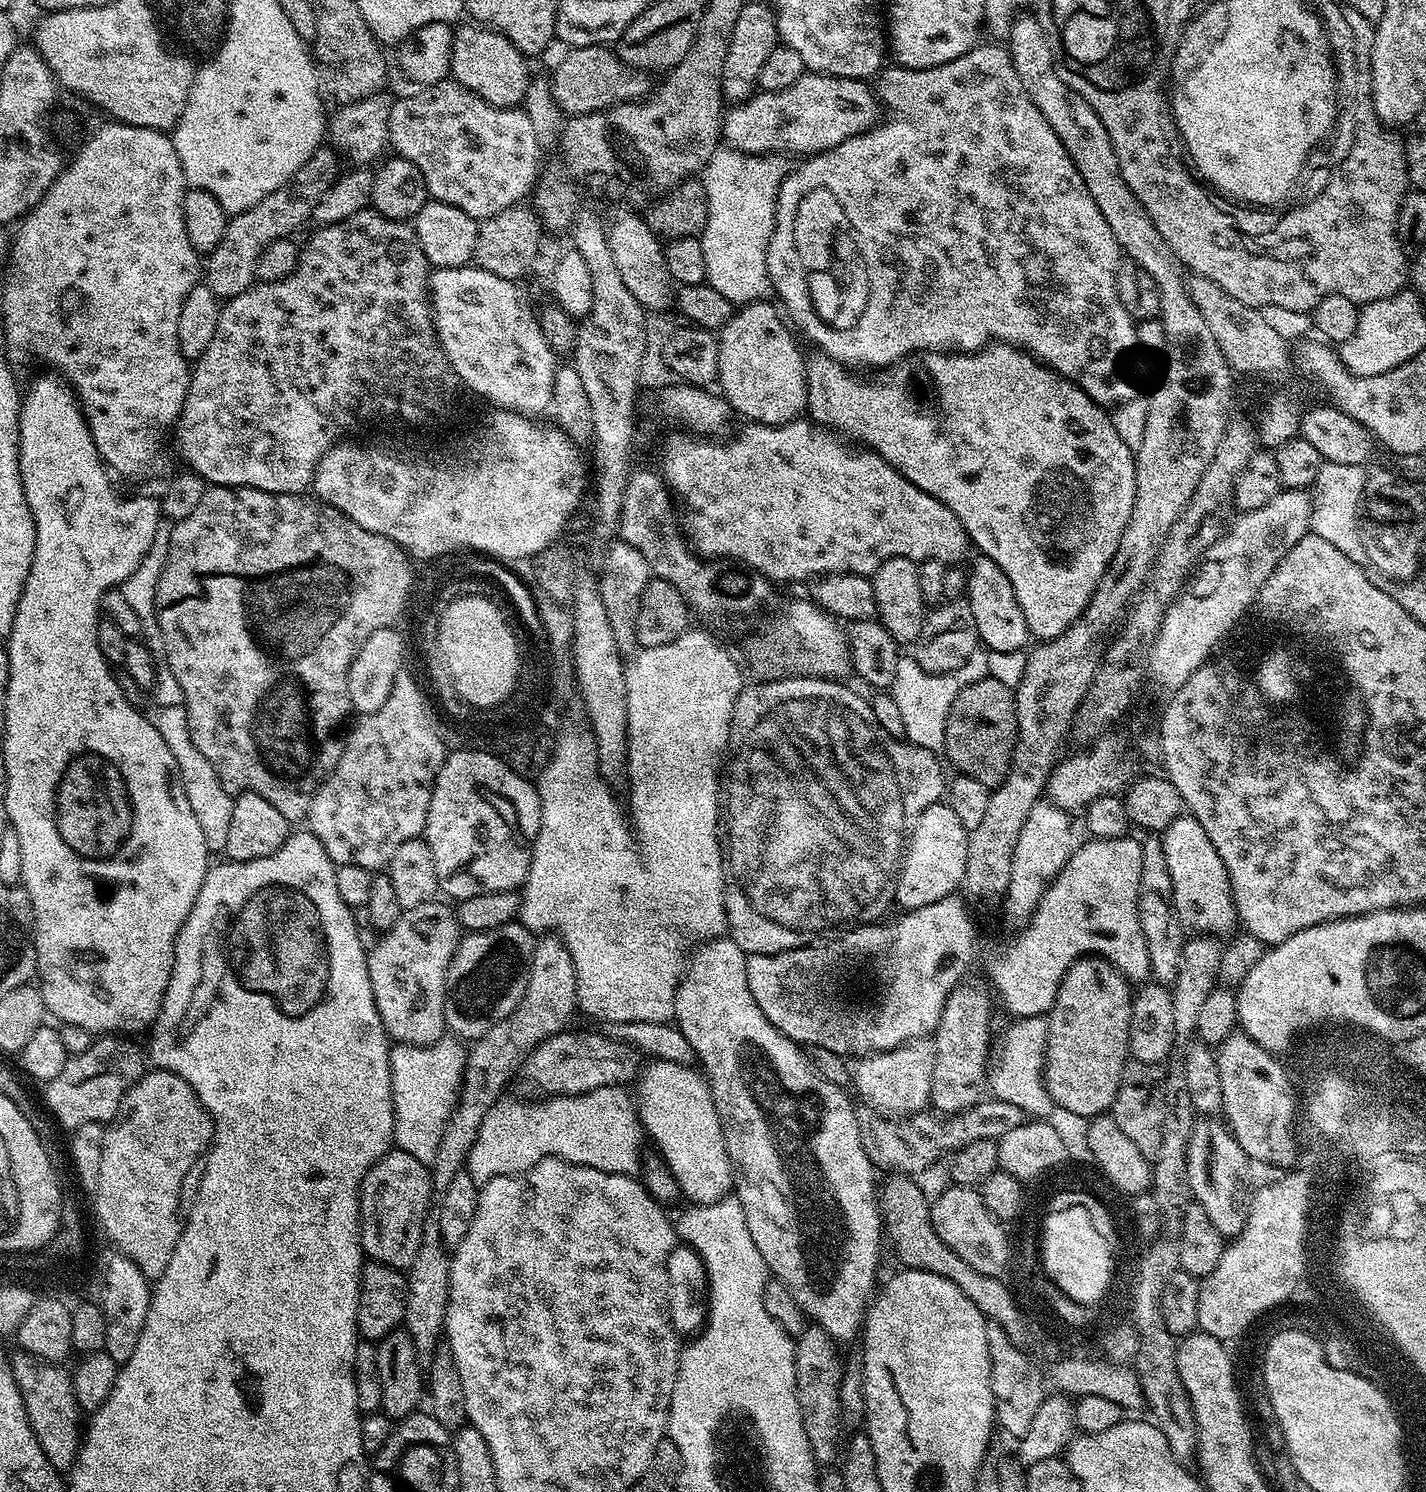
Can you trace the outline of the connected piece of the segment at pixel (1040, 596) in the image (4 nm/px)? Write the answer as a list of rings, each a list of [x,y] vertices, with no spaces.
[[[993,342],[979,352],[967,354],[946,352],[913,354],[899,360],[897,364],[890,364],[887,368],[877,371],[873,375],[876,376],[873,380],[863,380],[860,377],[863,375],[850,374],[845,365],[837,360],[831,360],[829,356],[815,355],[809,355],[806,360],[807,415],[815,423],[863,446],[867,451],[876,452],[891,468],[898,470],[898,474],[902,474],[914,486],[918,486],[918,490],[938,498],[938,502],[945,504],[968,531],[968,539],[974,545],[975,551],[981,556],[988,556],[994,562],[998,562],[1002,574],[1010,578],[1010,586],[1018,598],[1018,606],[1022,606],[1028,631],[1037,641],[1052,640],[1058,634],[1062,634],[1062,630],[1069,628],[1083,614],[1084,607],[1090,602],[1094,594],[1094,586],[1098,586],[1114,550],[1118,550],[1118,538],[1122,538],[1122,530],[1126,530],[1130,522],[1130,514],[1134,510],[1136,489],[1134,449],[1126,446],[1118,430],[1114,430],[1114,422],[1106,411],[1105,405],[1096,404],[1074,381],[1059,376],[1047,364],[1040,363],[1029,352],[1016,348],[1013,344]]]

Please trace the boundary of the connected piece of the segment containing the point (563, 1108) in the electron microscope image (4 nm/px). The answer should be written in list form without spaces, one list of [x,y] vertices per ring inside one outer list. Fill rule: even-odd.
[[[627,1087],[599,1088],[598,1090],[590,1090],[586,1094],[578,1094],[577,1096],[554,1096],[540,1102],[544,1104],[527,1104],[524,1100],[508,1099],[501,1098],[490,1106],[490,1110],[486,1110],[486,1118],[482,1118],[482,1126],[478,1126],[478,1138],[474,1138],[474,1146],[470,1146],[466,1171],[470,1174],[470,1178],[474,1178],[476,1184],[481,1185],[490,1182],[490,1178],[495,1176],[517,1176],[520,1172],[526,1171],[530,1166],[542,1162],[544,1156],[557,1156],[563,1160],[569,1160],[571,1164],[590,1166],[594,1170],[606,1170],[607,1172],[622,1174],[623,1176],[636,1176],[641,1171],[642,1160],[640,1164],[640,1151],[644,1148],[644,1140],[646,1144],[646,1133],[643,1124],[640,1123],[640,1113],[635,1099],[630,1095]]]

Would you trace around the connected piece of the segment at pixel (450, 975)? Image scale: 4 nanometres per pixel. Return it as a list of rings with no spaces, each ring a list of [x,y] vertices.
[[[519,922],[485,932],[469,932],[461,939],[446,974],[444,1022],[449,1033],[471,1042],[509,1016],[526,990],[536,942],[534,933]]]

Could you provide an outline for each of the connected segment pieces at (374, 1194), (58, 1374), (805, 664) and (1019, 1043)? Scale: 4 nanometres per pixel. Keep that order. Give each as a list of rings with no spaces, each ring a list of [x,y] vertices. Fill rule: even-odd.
[[[389,1150],[388,1153],[378,1162],[374,1162],[374,1166],[368,1173],[364,1175],[364,1181],[360,1183],[360,1247],[364,1249],[364,1255],[368,1260],[377,1260],[391,1268],[407,1270],[411,1267],[418,1254],[419,1244],[422,1242],[424,1220],[430,1215],[428,1203],[434,1200],[434,1189],[432,1186],[432,1178],[429,1169],[422,1162],[418,1162],[418,1158],[410,1158],[410,1154],[399,1150]]]
[[[23,1350],[13,1351],[10,1356],[14,1382],[22,1394],[26,1406],[26,1418],[42,1446],[42,1454],[53,1464],[56,1471],[64,1474],[77,1463],[82,1443],[82,1409],[72,1389],[69,1369],[56,1362],[40,1360]]]
[[[808,598],[790,601],[776,616],[781,620],[780,631],[756,632],[748,640],[748,668],[756,675],[753,677],[766,681],[782,680],[785,676],[819,676],[822,680],[839,681],[852,672],[852,660],[848,657],[848,638],[837,617],[831,616]]]
[[[1047,1015],[1042,1016],[1022,1016],[1011,1021],[1012,1025],[1009,1026],[1008,1029],[1005,1030],[1004,1033],[999,1033],[998,1036],[998,1048],[1000,1044],[1000,1053],[995,1053],[994,1063],[991,1065],[990,1071],[988,1073],[988,1083],[987,1087],[990,1089],[991,1095],[995,1097],[997,1100],[1001,1100],[1002,1102],[1010,1102],[1011,1105],[1018,1106],[1020,1110],[1024,1112],[1025,1117],[1028,1118],[1048,1118],[1051,1112],[1054,1112],[1054,1105],[1052,1099],[1050,1098],[1050,1094],[1046,1090],[1046,1086],[1044,1085],[1044,1055],[1046,1054],[1046,1042],[1048,1041],[1048,1018]]]

